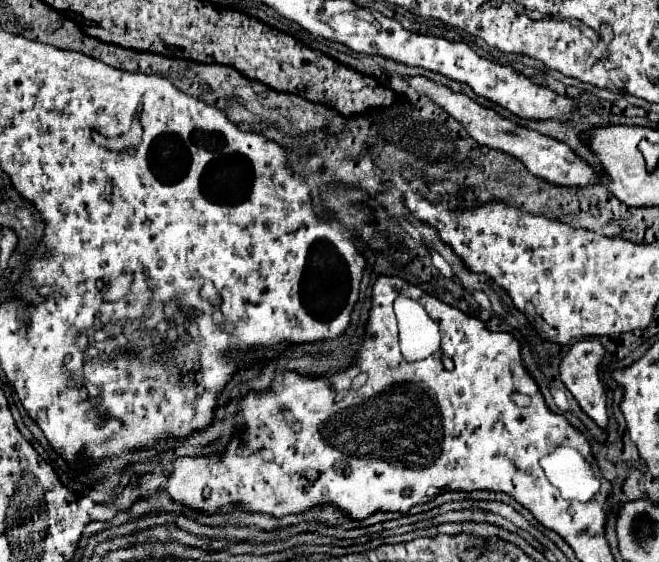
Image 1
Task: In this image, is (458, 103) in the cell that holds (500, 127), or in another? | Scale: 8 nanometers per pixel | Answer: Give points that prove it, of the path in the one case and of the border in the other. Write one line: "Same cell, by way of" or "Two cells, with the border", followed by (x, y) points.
Same cell, by way of (476, 119)

